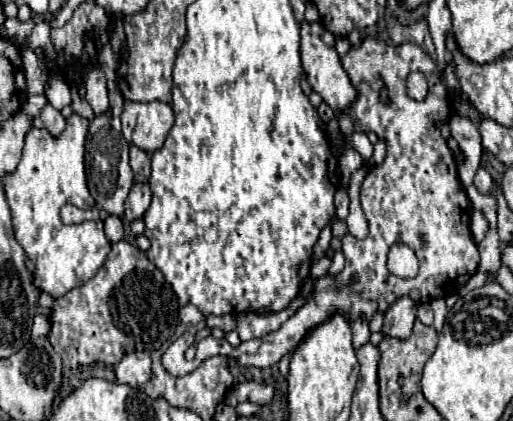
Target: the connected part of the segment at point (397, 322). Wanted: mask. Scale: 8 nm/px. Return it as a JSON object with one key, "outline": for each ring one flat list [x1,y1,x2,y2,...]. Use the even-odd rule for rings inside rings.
{"outline":[[400,296,388,306,384,314,382,332,386,336,408,338,408,334,412,332,414,320,416,320,416,302,410,296]]}

